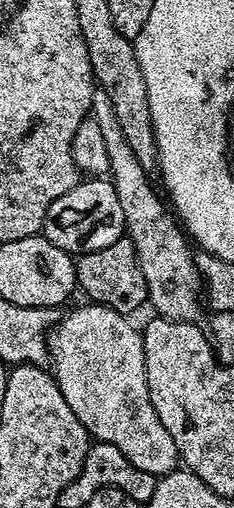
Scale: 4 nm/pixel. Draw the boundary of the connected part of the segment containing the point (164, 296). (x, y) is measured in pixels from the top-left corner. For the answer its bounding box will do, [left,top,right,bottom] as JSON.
[89,88,205,322]

